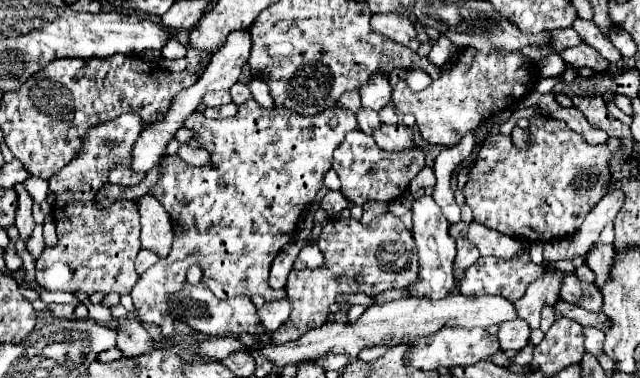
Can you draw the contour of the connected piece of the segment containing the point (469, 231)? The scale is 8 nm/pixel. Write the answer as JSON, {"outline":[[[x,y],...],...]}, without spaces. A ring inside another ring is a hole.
{"outline":[[[480,223],[450,225],[450,235],[454,239],[458,239],[458,237],[470,239],[470,243],[476,245],[480,255],[494,255],[494,257],[502,257],[502,259],[514,257],[524,247],[518,239],[512,239],[512,237],[498,233],[498,231],[494,231],[486,225],[480,225]]]}

